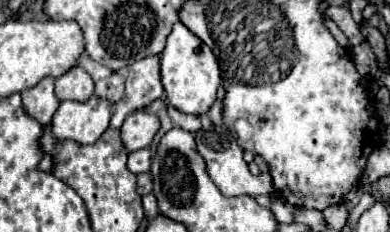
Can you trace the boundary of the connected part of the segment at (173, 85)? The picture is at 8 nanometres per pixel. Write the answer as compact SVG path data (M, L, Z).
M181 21L173 25L173 31L167 37L167 45L161 53L161 83L167 103L177 111L191 115L203 115L213 105L217 89L221 87L221 71L213 51Z

